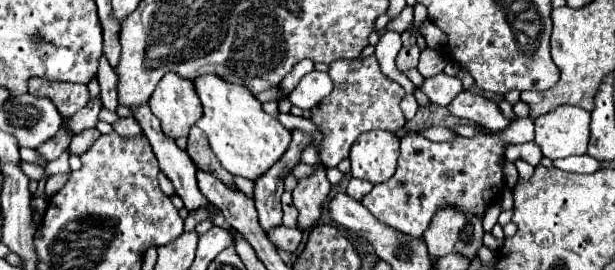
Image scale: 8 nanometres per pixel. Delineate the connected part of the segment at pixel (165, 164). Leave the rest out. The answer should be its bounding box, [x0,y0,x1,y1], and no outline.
[132,103,214,211]

